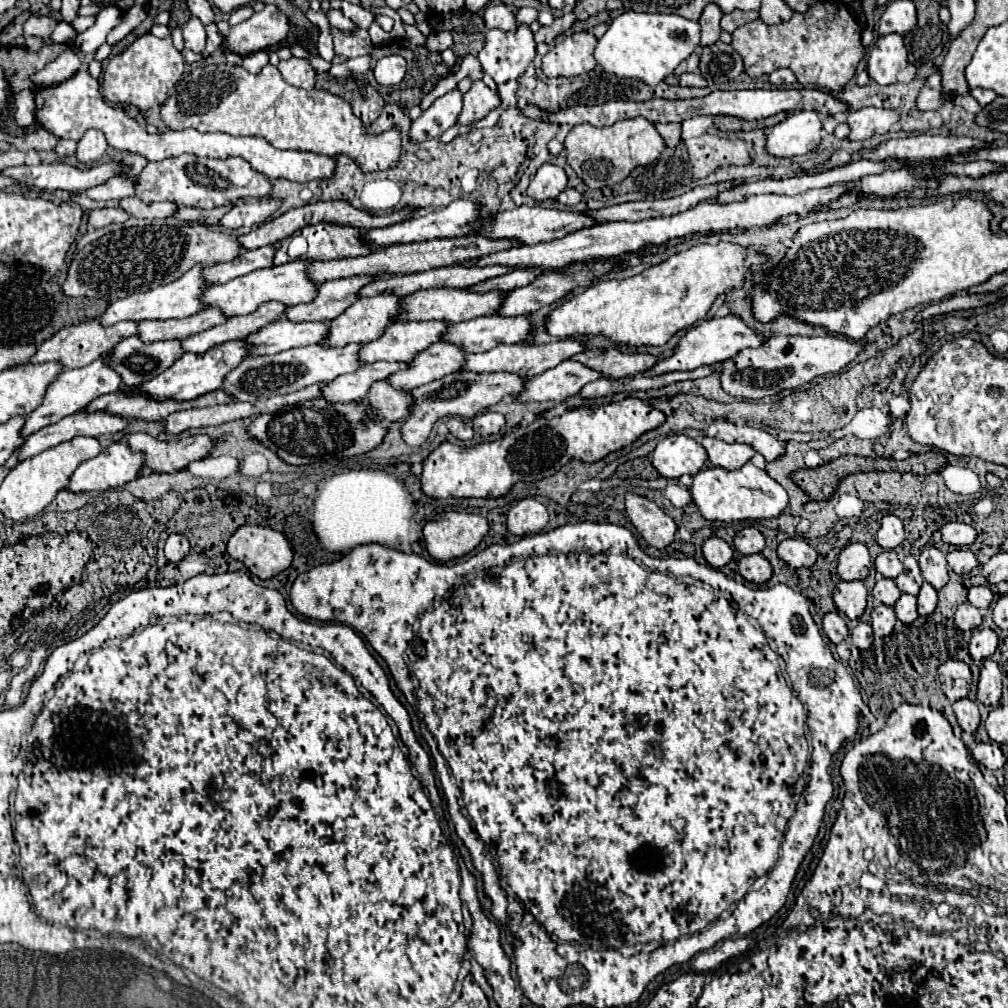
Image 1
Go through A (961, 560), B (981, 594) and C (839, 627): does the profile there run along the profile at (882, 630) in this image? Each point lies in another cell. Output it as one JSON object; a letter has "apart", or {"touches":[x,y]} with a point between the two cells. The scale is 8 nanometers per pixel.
{"A":"apart","B":"apart","C":"apart"}

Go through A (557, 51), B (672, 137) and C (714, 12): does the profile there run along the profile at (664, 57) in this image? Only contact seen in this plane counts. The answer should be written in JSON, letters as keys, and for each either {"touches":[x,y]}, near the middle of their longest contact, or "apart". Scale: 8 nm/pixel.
{"A":{"touches":[593,52]},"B":"apart","C":{"touches":[700,33]}}

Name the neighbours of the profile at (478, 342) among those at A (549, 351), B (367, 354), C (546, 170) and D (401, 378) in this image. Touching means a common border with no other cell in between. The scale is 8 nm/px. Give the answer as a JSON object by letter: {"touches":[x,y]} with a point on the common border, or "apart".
{"A":{"touches":[493,347]},"B":{"touches":[443,333]},"C":"apart","D":{"touches":[454,345]}}

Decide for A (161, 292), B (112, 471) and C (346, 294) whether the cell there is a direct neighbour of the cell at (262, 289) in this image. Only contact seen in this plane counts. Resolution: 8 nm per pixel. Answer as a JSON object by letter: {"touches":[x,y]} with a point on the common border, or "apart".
{"A":{"touches":[201,294]},"B":"apart","C":{"touches":[306,302]}}

